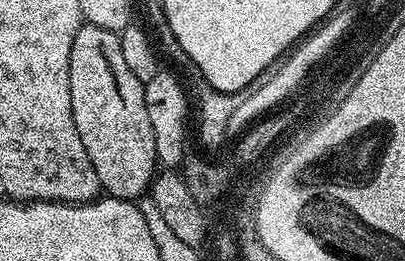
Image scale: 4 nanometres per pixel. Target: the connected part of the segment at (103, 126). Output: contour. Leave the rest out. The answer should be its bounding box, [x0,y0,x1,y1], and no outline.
[69,25,157,201]

